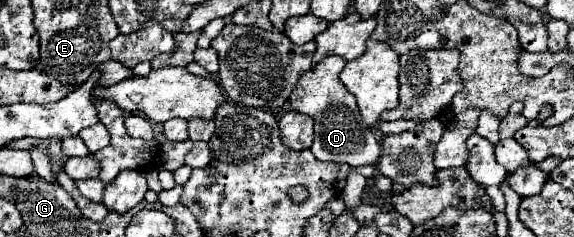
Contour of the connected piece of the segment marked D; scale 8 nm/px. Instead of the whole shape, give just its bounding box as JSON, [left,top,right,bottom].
[289,56,381,168]

